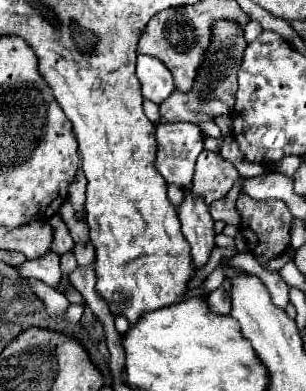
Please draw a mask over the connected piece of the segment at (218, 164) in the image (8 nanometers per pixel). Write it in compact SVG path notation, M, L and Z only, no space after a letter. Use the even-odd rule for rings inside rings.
M203 149L195 165L191 193L203 197L203 201L209 205L221 199L235 185L237 179L241 179L241 175L233 163L223 159L219 153Z

